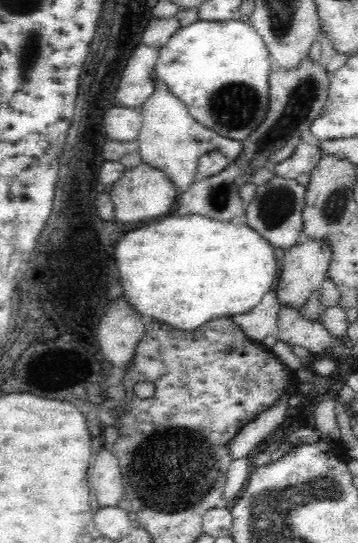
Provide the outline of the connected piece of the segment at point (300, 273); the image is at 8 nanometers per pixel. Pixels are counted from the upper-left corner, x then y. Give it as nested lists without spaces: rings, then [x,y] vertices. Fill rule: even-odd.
[[[305,240],[283,252],[282,269],[275,282],[274,292],[277,294],[279,307],[285,306],[298,310],[325,281],[330,257],[329,244],[325,244],[323,240]]]

